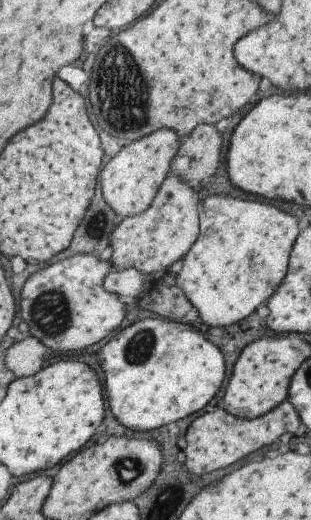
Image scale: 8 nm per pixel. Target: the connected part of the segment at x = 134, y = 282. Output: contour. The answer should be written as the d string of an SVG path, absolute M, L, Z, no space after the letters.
M110 268L103 280L103 288L110 294L117 294L121 299L131 303L143 291L141 273L135 268L116 270Z

